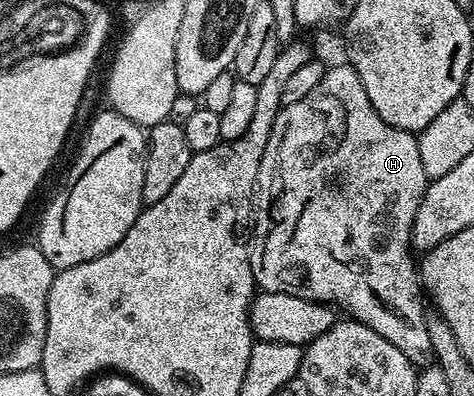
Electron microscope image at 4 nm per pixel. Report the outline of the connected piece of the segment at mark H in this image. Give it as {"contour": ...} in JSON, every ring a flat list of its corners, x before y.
{"contour":[[349,64,342,65,343,66,335,66,332,70,331,67,324,69,323,79,317,84,317,88,313,88,313,92,309,92,309,96,303,97,302,100,293,100,293,104,289,104,288,106,280,105,277,120,273,120,273,130,269,132,269,140,265,144,265,152,259,161,259,171,257,172,257,180,255,181,255,196,253,199,253,233,249,238,249,261,251,263,251,271,255,277,256,287,258,287,260,291,268,290,269,292,285,292,289,296,301,296,305,300,324,303,339,312,344,310,344,312,347,313,344,315,350,316,354,321,365,324,369,328,373,328,373,332,385,336,385,340,389,340,389,344,393,344,397,348,401,348,401,352,405,352,405,356,415,367,422,368,424,366,432,365,433,357,431,353,429,333,426,328,428,313,426,311,423,312,423,302,425,306,425,291,421,285,416,259,411,259,411,254,413,255,413,247,411,245,413,224,415,223,415,217,417,216,417,208,421,204,423,193,427,191,427,183,429,181,427,173,425,172,425,164,421,164,419,140,410,130,393,128,393,124,385,124,385,120,381,120,381,116,377,116,377,108,373,108,373,104,369,104,369,96,365,96,365,84,361,84,361,76,357,76,357,72]]}

